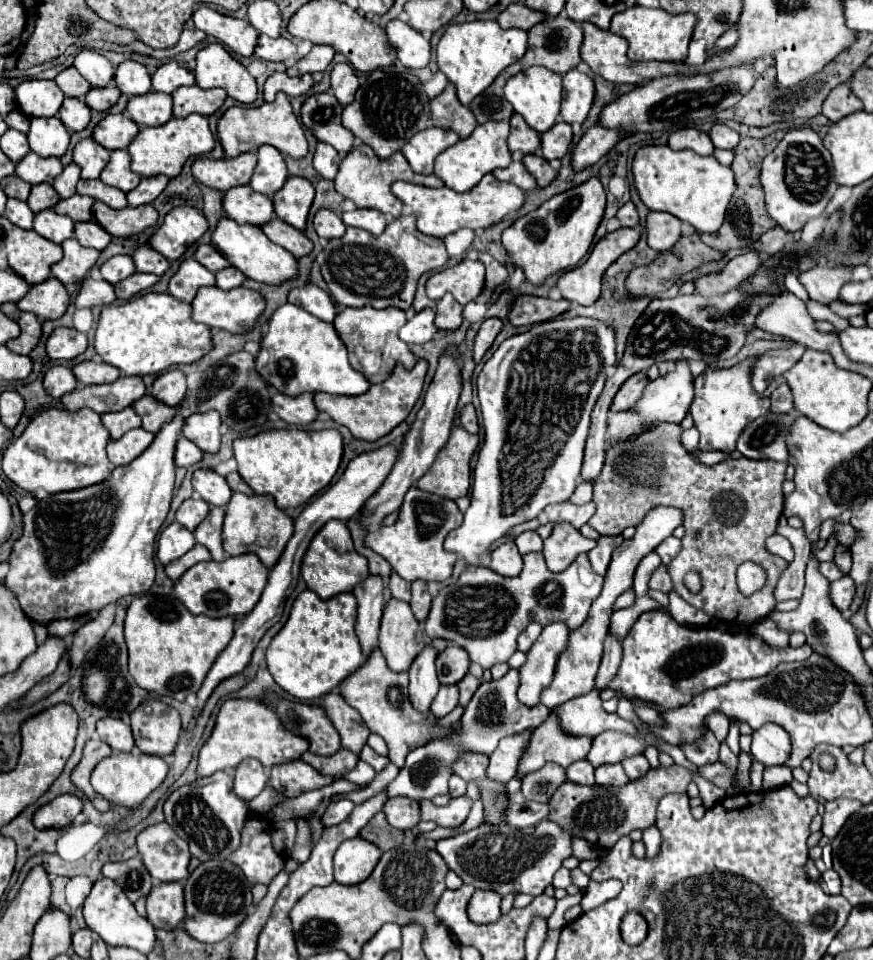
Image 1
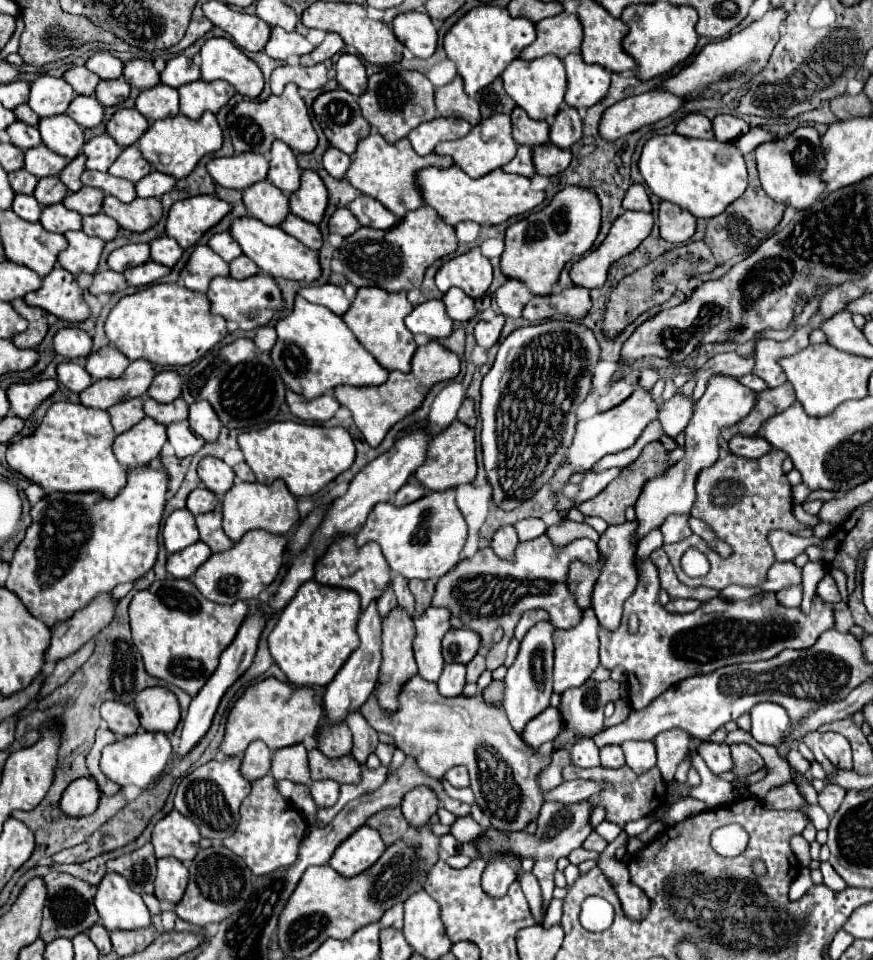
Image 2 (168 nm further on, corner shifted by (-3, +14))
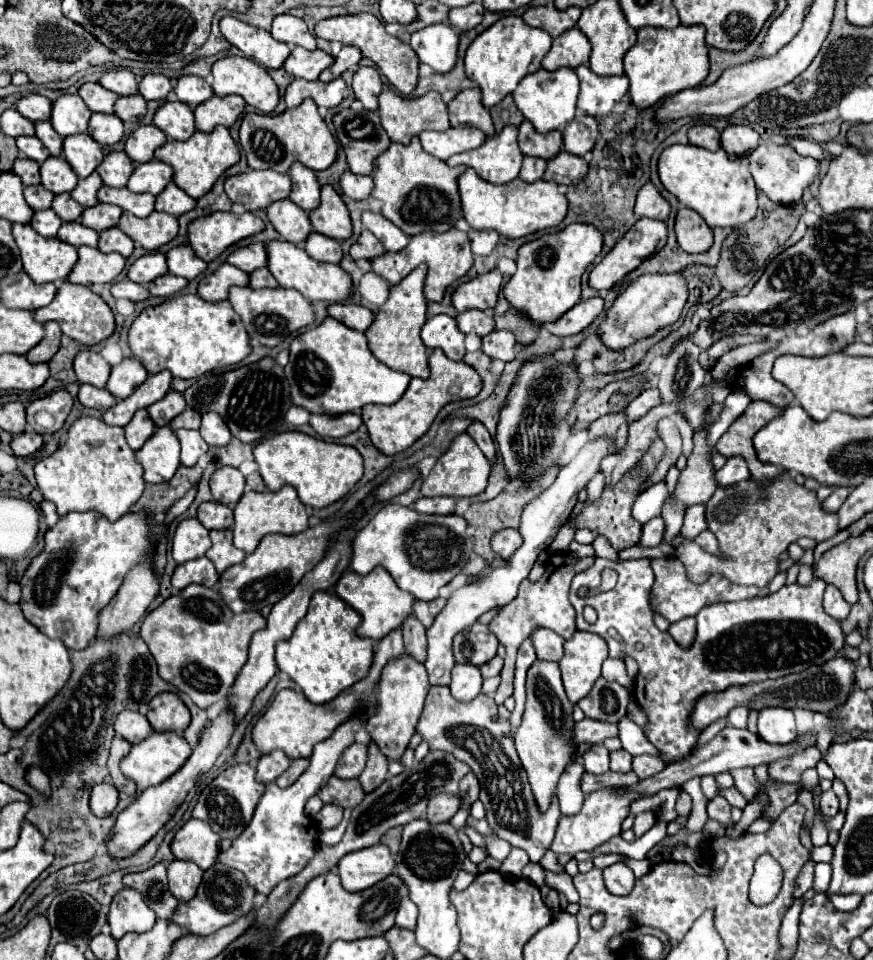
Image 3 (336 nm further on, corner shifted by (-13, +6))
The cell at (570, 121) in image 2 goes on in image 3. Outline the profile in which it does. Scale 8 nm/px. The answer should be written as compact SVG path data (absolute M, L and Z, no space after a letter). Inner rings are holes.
M578 114L564 130L564 148L570 154L584 156L592 150L598 138L598 120L592 116Z

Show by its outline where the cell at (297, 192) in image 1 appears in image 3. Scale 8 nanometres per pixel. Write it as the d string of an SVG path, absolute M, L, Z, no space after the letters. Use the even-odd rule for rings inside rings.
M322 186L322 202L316 210L310 212L310 222L316 232L336 238L348 240L352 236L352 220L344 200L332 186Z

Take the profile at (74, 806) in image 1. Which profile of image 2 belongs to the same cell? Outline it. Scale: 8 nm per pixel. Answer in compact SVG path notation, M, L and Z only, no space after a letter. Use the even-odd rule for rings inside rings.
M78 778L68 784L58 808L66 812L66 816L86 816L92 814L98 806L100 790L92 778Z

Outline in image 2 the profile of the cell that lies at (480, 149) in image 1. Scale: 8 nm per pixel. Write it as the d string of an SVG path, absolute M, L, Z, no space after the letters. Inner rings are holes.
M494 114L490 118L484 118L480 124L476 124L464 138L438 144L438 148L434 152L452 156L454 164L460 166L470 178L480 178L480 176L488 174L490 170L496 170L496 168L504 166L506 162L510 162L516 156L516 148L518 148L518 144L512 138L510 114Z

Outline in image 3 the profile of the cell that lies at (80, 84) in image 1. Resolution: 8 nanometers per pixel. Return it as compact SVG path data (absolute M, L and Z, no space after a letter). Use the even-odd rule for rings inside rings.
M86 82L80 86L78 94L86 102L86 106L92 112L102 112L102 114L112 114L114 112L114 102L118 100L118 94L102 88L98 82Z

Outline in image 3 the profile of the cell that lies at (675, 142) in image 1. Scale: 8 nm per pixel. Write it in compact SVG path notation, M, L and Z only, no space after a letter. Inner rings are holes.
M692 126L688 130L688 142L692 146L700 146L706 150L720 148L720 132L714 126Z

